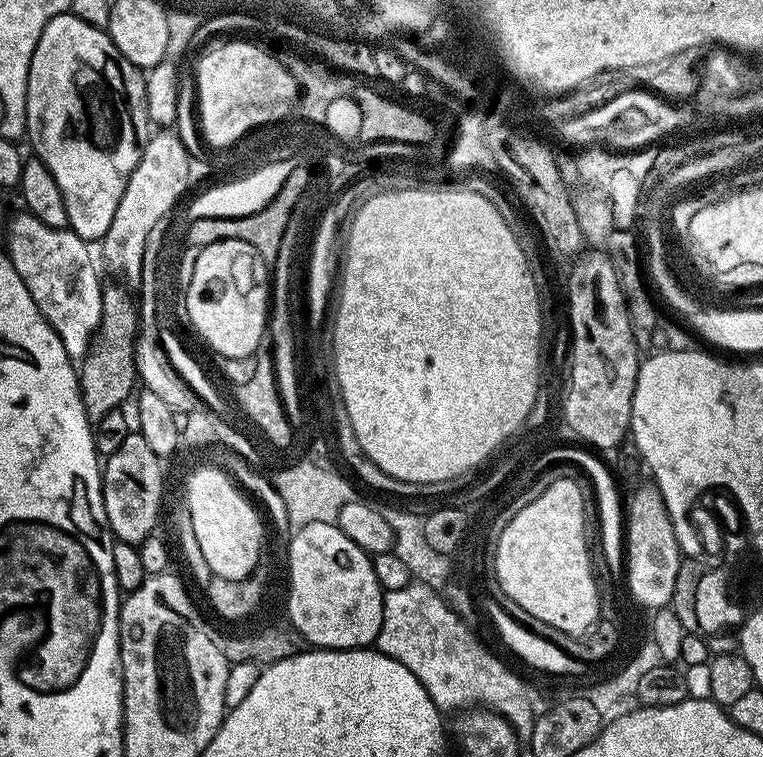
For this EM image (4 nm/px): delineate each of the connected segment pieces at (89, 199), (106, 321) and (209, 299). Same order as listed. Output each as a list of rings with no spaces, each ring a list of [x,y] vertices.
[[[71,14],[55,16],[42,30],[42,38],[38,38],[38,46],[34,46],[34,58],[30,58],[30,78],[28,79],[28,101],[26,102],[26,114],[28,126],[26,129],[27,139],[32,139],[32,148],[37,157],[44,161],[44,165],[54,174],[54,182],[58,182],[58,190],[64,195],[64,205],[68,215],[68,228],[76,232],[89,242],[103,241],[106,230],[110,230],[110,222],[114,222],[114,210],[118,210],[118,202],[122,202],[122,194],[126,194],[126,182],[130,182],[130,174],[138,166],[142,158],[144,148],[148,145],[150,135],[150,121],[148,118],[148,103],[146,102],[145,73],[135,68],[129,60],[114,46],[114,42],[108,37],[103,28],[95,28],[82,18]]]
[[[105,287],[98,335],[78,368],[80,397],[88,415],[88,423],[93,426],[106,418],[106,414],[117,411],[121,407],[120,403],[128,395],[133,395],[132,387],[137,387],[136,328],[138,329],[138,308],[133,299],[131,302],[118,288]]]
[[[223,240],[206,246],[194,262],[186,317],[195,335],[207,338],[224,360],[255,356],[270,324],[270,268],[246,242]]]

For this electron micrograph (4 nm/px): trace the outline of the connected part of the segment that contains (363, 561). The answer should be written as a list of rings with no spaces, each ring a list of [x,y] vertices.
[[[314,522],[291,533],[288,545],[288,616],[309,645],[320,650],[367,648],[375,645],[382,626],[384,592],[374,578],[372,556],[363,552],[336,524]]]

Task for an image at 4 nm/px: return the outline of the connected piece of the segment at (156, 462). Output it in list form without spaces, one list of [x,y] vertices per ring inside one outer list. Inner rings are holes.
[[[138,430],[129,431],[126,442],[102,464],[104,505],[108,527],[121,544],[140,545],[157,531],[160,503],[164,500],[164,468],[162,457],[150,450],[150,442]]]

